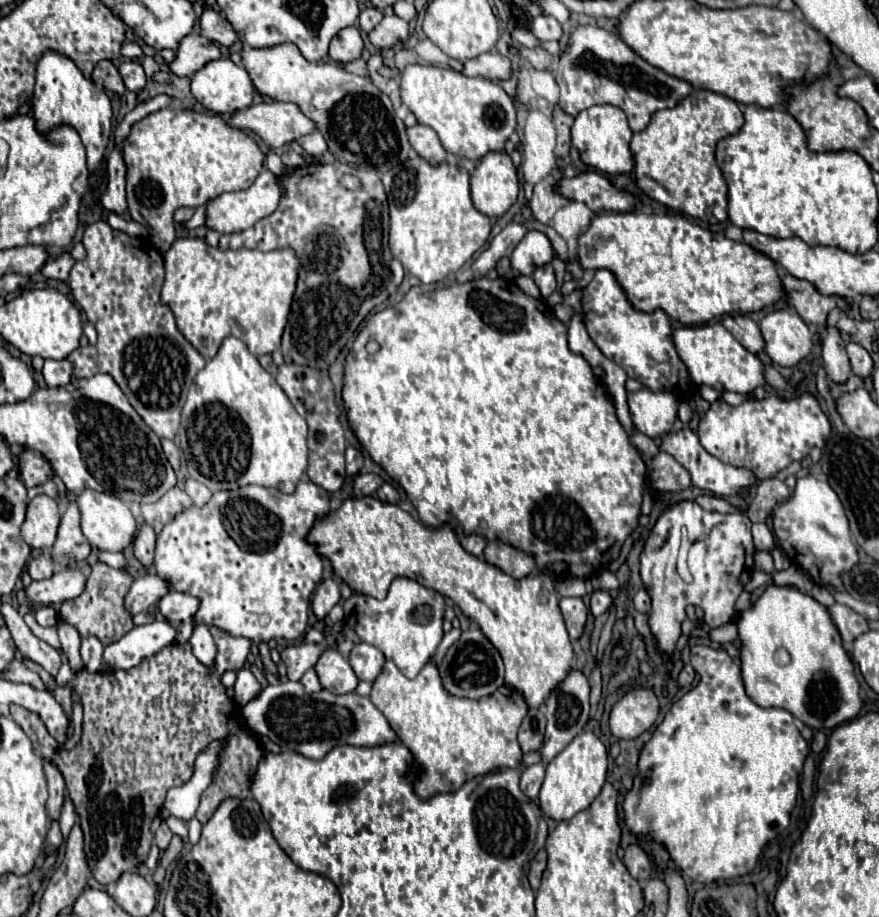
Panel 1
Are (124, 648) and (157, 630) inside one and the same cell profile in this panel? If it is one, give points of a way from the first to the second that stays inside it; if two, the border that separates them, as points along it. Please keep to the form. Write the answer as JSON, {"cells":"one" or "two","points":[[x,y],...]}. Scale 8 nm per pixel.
{"cells":"one","points":[[135,639]]}

